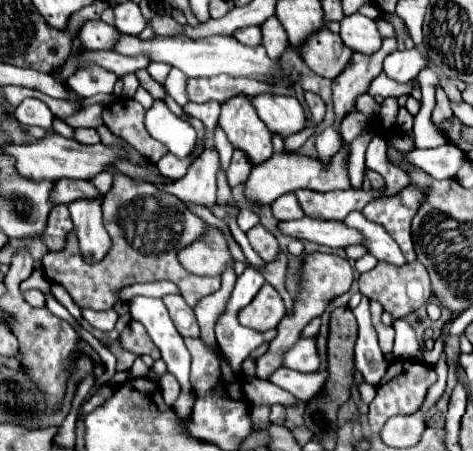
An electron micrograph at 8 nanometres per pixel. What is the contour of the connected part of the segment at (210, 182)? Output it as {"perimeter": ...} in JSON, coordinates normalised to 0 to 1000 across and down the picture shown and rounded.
{"perimeter":[[[433,333],[400,373],[387,399],[357,412],[332,408],[332,417],[362,426],[391,452],[412,452],[429,461],[455,457],[455,386],[463,377],[459,333]]]}

